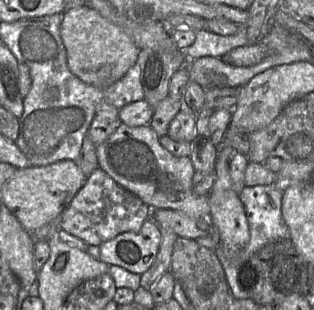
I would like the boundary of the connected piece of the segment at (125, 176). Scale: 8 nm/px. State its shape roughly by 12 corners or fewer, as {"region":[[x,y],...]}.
{"region":[[121,123],[99,168],[151,209],[210,216],[190,157]]}

